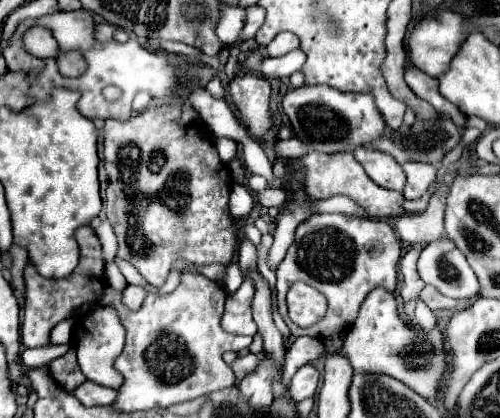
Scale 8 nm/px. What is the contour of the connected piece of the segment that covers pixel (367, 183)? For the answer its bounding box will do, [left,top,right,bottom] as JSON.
[275,151,407,217]

